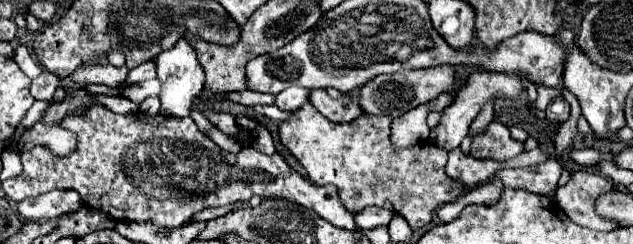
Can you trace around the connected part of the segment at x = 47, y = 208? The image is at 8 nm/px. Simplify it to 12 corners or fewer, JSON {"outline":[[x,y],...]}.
{"outline":[[51,191],[23,199],[17,209],[25,219],[53,219],[77,211],[77,191]]}

